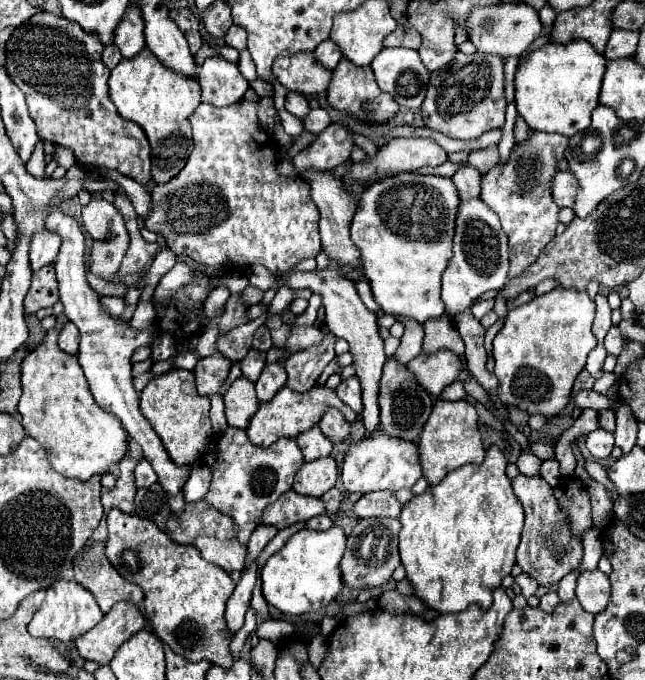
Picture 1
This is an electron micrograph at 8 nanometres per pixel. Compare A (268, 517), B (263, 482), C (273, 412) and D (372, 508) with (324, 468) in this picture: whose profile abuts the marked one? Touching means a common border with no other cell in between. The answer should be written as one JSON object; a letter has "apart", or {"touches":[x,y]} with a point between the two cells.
{"A":{"touches":[304,494]},"B":{"touches":[295,475]},"C":"apart","D":"apart"}

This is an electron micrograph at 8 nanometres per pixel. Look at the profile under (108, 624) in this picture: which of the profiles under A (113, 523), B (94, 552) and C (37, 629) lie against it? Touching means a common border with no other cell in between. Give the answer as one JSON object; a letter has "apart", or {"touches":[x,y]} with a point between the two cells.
{"A":{"touches":[145,618]},"B":{"touches":[128,601]},"C":{"touches":[90,629]}}

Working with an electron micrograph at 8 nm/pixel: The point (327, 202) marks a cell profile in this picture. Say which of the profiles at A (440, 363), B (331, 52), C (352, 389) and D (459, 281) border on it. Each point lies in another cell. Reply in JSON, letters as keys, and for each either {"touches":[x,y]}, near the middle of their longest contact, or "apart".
{"A":"apart","B":"apart","C":"apart","D":"apart"}

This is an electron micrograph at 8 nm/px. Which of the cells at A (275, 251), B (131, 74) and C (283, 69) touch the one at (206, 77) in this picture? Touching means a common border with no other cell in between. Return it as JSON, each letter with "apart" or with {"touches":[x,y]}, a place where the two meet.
{"A":{"touches":[222,106]},"B":{"touches":[200,90]},"C":"apart"}

